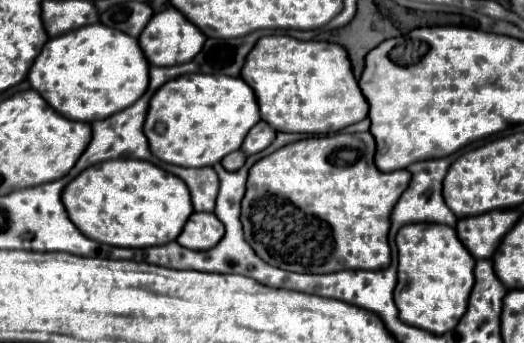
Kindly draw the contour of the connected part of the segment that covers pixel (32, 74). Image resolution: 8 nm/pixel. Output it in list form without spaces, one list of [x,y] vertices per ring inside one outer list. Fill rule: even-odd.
[[[93,23],[49,39],[29,71],[29,83],[57,113],[63,113],[63,117],[91,123],[127,109],[145,93],[149,85],[149,61],[145,61],[145,55],[141,53],[135,37],[129,37],[119,29],[109,29],[101,23]]]

